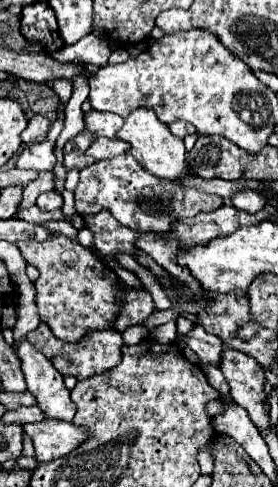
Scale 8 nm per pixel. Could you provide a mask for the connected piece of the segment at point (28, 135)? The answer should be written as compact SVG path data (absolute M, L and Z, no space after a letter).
M33 115L31 119L29 119L29 125L27 125L27 129L23 131L23 137L21 137L21 141L25 143L25 145L29 145L29 143L33 143L33 141L37 141L37 139L41 139L41 137L45 137L45 133L49 131L49 119L47 117L41 117L41 115Z

